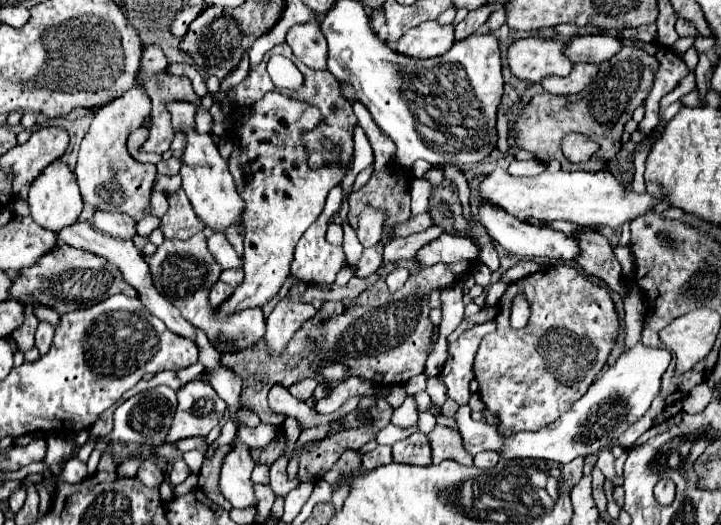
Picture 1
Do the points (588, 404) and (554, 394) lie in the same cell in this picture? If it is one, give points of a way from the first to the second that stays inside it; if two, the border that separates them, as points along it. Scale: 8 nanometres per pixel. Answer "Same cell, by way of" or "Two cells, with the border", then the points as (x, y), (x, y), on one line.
Two cells, with the border (553, 423), (565, 411), (570, 410), (571, 405), (574, 405), (585, 395), (597, 378)

